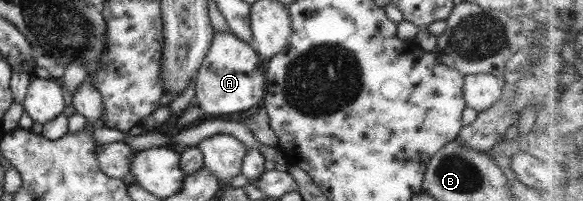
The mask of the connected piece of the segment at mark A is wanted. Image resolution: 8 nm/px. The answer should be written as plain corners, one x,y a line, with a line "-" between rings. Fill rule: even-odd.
229,30
214,33
210,48
195,74
196,106
206,116
214,118
259,107
266,89
264,64
248,43
238,40

